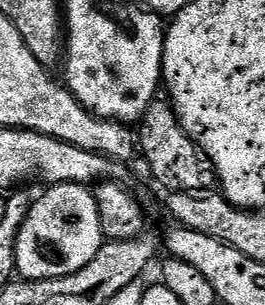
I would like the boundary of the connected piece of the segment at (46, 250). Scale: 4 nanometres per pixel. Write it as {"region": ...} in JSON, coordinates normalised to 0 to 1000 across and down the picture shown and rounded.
{"region":[[[208,600],[113,669],[113,695],[60,777],[64,898],[83,915],[192,915],[287,895],[362,843],[392,774],[355,630],[302,600]]]}

